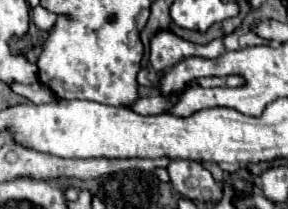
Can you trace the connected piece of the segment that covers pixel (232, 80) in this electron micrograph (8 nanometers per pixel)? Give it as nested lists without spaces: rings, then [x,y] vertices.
[[[208,77],[208,79],[200,79],[198,85],[204,87],[236,87],[242,85],[240,77]]]

